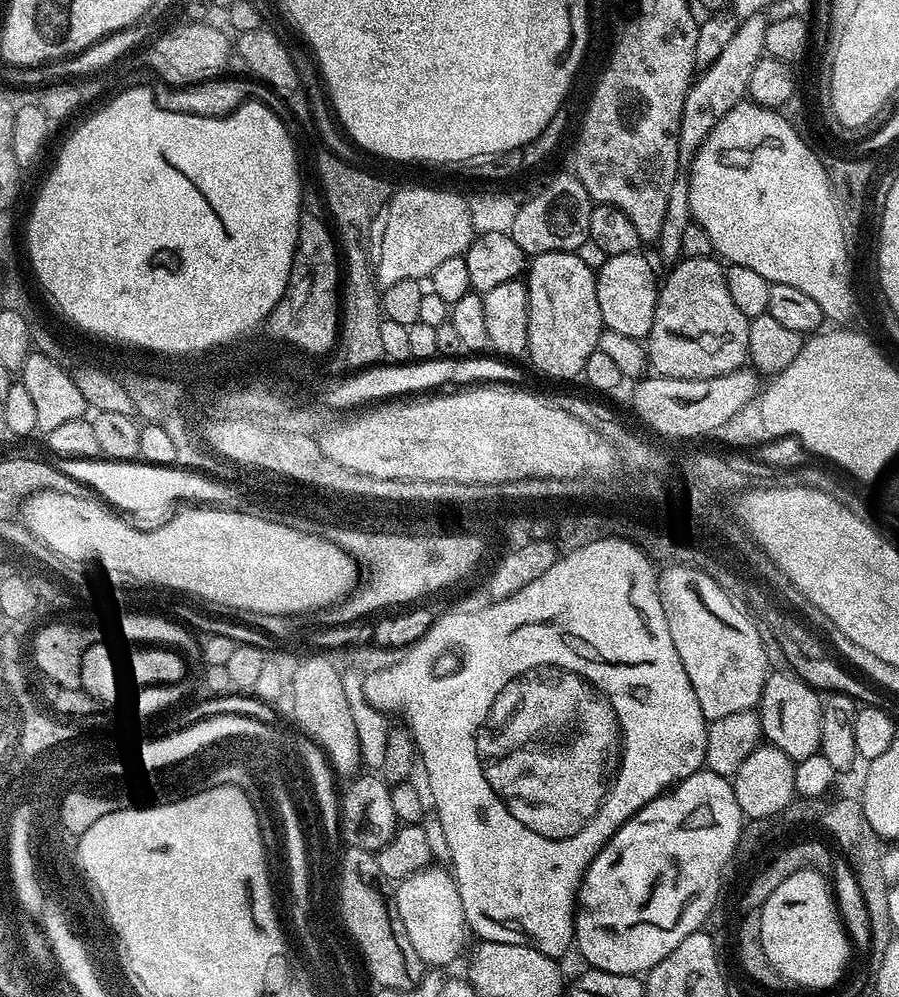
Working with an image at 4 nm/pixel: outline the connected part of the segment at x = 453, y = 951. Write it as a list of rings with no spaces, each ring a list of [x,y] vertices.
[[[429,866],[410,874],[410,878],[399,881],[394,888],[394,903],[398,910],[398,918],[402,918],[402,930],[405,937],[414,946],[418,958],[426,966],[433,969],[443,969],[443,964],[452,964],[464,952],[464,939],[470,936],[470,929],[466,922],[466,914],[462,910],[462,898],[458,894],[456,878],[444,866]]]

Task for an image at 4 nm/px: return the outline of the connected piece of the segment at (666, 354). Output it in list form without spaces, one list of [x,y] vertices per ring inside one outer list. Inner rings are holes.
[[[689,256],[673,263],[671,268],[672,273],[665,280],[663,277],[659,285],[654,322],[646,337],[651,371],[670,378],[714,378],[741,371],[749,363],[750,317],[742,314],[742,310],[734,304],[734,298],[730,298],[725,265],[712,256]]]

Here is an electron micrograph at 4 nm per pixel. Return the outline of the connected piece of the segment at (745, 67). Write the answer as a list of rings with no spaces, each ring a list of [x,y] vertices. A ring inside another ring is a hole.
[[[756,13],[741,21],[730,38],[729,45],[722,50],[718,58],[703,69],[689,88],[683,114],[679,124],[679,152],[681,159],[691,159],[709,136],[710,130],[747,95],[751,72],[765,55],[765,34],[769,20],[765,13]]]

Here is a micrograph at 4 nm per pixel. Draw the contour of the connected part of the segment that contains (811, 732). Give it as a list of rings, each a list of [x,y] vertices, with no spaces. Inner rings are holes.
[[[791,670],[769,671],[762,686],[758,715],[763,739],[793,762],[817,755],[822,742],[822,696]]]

